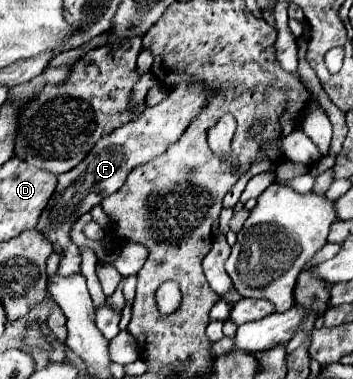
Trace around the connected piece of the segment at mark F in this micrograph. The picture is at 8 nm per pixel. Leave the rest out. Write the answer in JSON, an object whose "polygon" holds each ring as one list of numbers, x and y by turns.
{"polygon":[[182,83,178,89,170,91,170,95,162,103,154,107,146,107,140,119,132,119,132,123,124,123,124,127,118,127,116,131,100,139,100,143,96,143,96,147,86,155,80,167,74,167,72,171,58,175,56,191,52,193,46,209,42,211,42,217,36,229,50,243,56,243,62,249,64,255,58,267,60,275,80,273,80,253,78,253,78,247,70,241,70,229,74,221,80,215,88,213,94,205,98,205,106,195,112,195,114,191,118,191,124,185,126,175,134,167,154,159,156,155,164,153,172,143,176,143,176,139,180,139,188,123,200,113,202,107,206,107,206,103,208,103,208,91,204,87,198,87,194,83]]}

